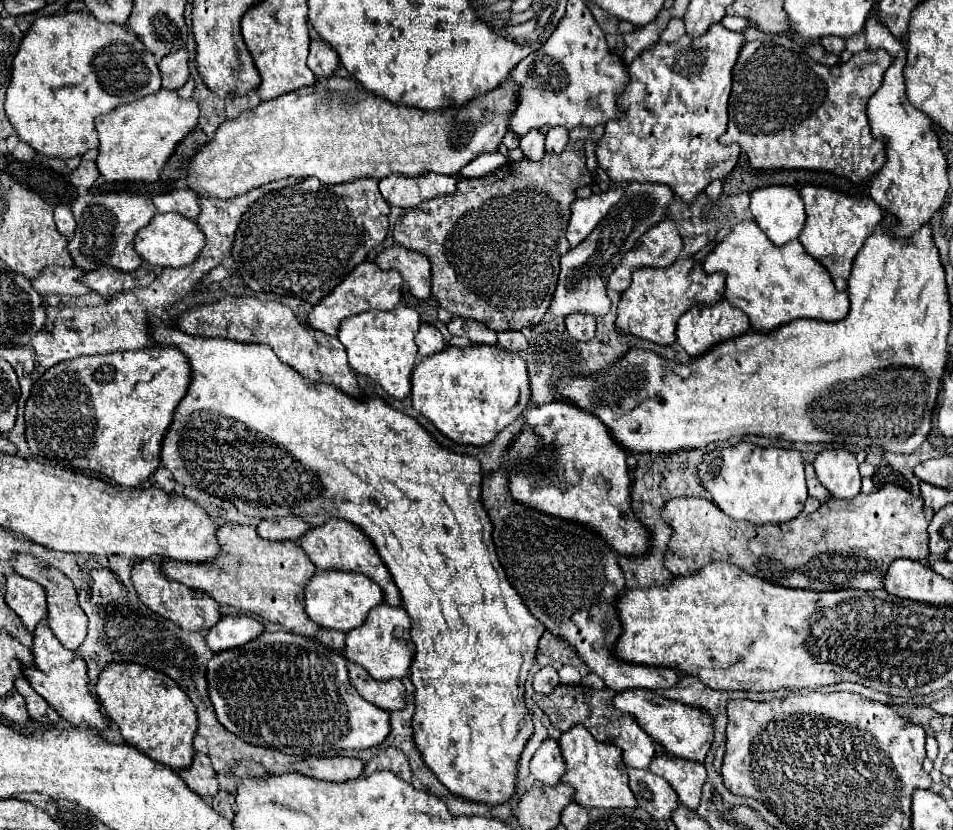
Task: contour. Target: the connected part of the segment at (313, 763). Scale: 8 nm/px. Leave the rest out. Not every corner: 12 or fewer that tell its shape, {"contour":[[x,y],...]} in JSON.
{"contour":[[308,757],[294,771],[350,781],[362,773],[358,757]]}

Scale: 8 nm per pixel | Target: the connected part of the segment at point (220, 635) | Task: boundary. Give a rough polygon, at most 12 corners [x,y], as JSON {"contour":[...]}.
{"contour":[[222,615],[206,631],[214,653],[258,637],[264,625],[246,615]]}

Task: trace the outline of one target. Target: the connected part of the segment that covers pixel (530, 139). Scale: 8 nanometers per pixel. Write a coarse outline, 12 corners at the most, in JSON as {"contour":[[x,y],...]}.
{"contour":[[532,131],[520,139],[530,161],[544,157],[544,135]]}

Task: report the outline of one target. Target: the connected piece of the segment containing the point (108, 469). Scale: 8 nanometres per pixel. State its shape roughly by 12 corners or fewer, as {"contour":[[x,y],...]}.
{"contour":[[176,347],[54,365],[26,401],[50,465],[140,487],[190,381]]}

